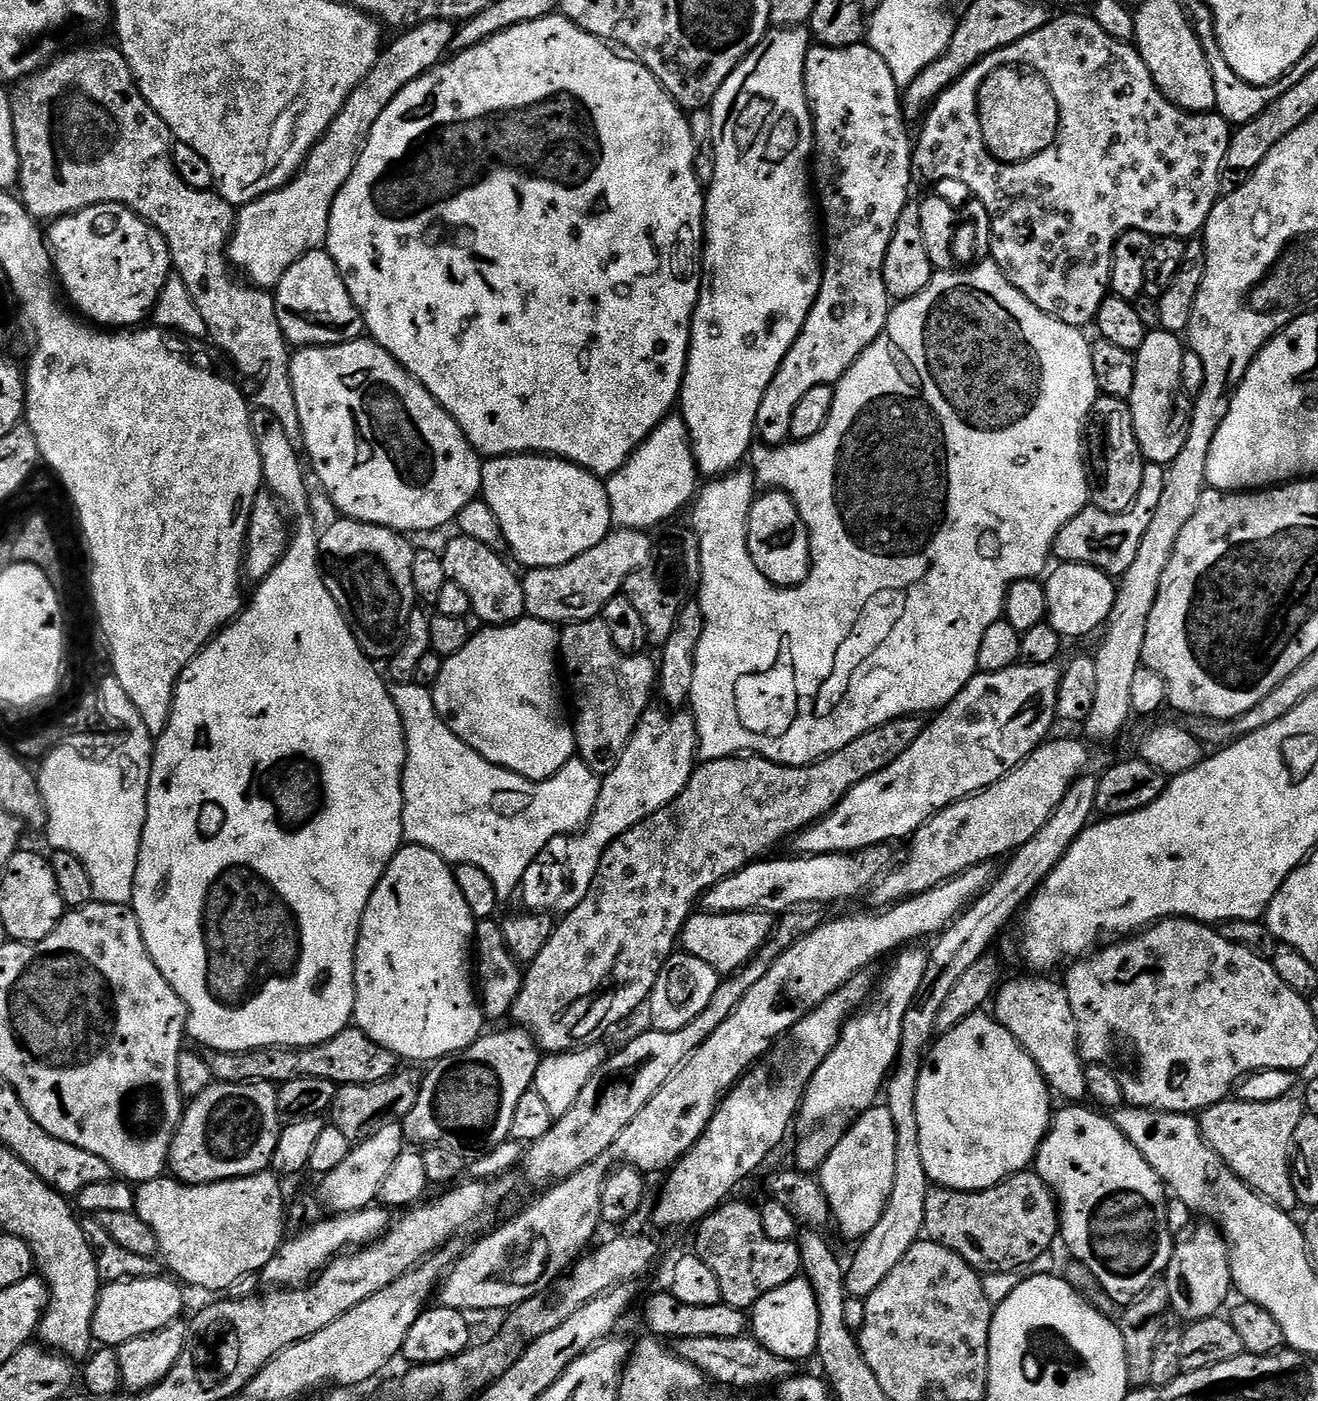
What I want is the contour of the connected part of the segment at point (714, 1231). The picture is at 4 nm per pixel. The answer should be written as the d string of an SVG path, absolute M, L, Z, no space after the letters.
M729 1199L700 1221L696 1232L694 1254L718 1278L720 1299L741 1310L751 1310L770 1290L786 1286L786 1282L801 1275L800 1245L791 1239L775 1240L762 1227L760 1209L754 1203Z

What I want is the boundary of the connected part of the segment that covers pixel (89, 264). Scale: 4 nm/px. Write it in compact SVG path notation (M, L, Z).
M95 204L70 216L53 219L49 224L52 225L46 228L46 243L59 287L62 292L64 287L63 295L70 304L72 299L71 307L85 321L104 330L128 330L139 325L139 320L155 309L156 300L173 271L168 243L157 228L124 204Z

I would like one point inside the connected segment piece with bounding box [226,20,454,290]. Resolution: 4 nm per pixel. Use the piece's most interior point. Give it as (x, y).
(270, 234)

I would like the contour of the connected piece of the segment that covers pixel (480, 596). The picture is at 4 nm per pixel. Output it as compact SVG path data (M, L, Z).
M459 534L453 536L453 540L442 551L446 578L466 590L466 595L470 597L471 615L477 616L481 620L479 623L484 626L512 624L525 619L524 581L518 572L516 576L517 569L507 559L504 561L497 549L474 542L474 538Z

